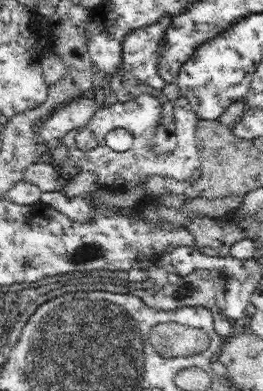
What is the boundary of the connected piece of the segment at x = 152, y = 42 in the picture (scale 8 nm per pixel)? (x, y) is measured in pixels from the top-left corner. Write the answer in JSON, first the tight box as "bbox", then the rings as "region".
{"bbox":[122,16,172,91],"region":[[[161,16],[156,24],[131,30],[123,38],[122,68],[141,82],[161,91],[166,82],[159,77],[159,46],[172,18]]]}

